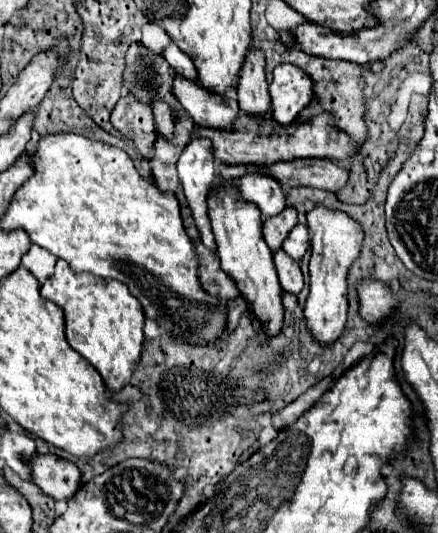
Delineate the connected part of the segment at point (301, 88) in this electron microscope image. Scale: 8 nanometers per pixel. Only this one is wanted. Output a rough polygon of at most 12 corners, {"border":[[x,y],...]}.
{"border":[[280,64],[270,82],[274,118],[290,124],[314,94],[312,78]]}

